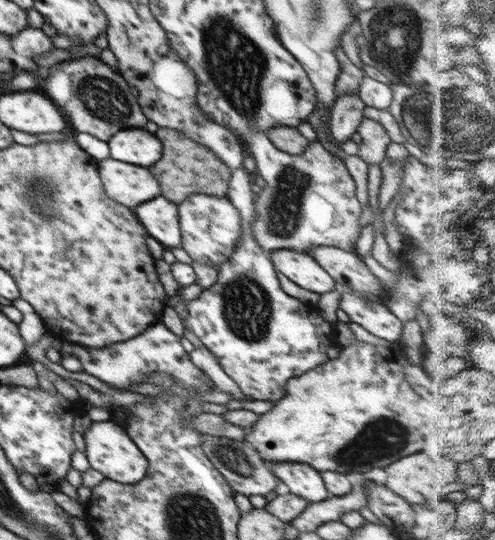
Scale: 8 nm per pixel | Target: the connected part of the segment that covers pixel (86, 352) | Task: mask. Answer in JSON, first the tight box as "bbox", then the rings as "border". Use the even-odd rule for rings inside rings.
{"bbox":[72,322,213,390],"border":[[[162,322],[149,326],[143,333],[124,342],[108,345],[104,348],[92,348],[72,343],[72,355],[82,361],[82,370],[102,379],[104,383],[120,389],[131,390],[131,385],[146,382],[152,373],[172,375],[187,390],[213,388],[212,380],[200,368],[192,364],[188,352],[180,343],[181,336],[170,331]]]}

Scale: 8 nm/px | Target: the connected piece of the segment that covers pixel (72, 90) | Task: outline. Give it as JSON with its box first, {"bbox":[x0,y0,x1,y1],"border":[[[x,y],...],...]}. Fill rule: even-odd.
{"bbox":[40,55,148,142],"border":[[[87,55],[61,61],[52,67],[40,68],[40,74],[46,79],[43,93],[52,96],[51,102],[66,112],[70,124],[78,132],[88,132],[98,140],[108,142],[116,132],[126,128],[142,128],[148,122],[124,77],[100,57]],[[108,120],[112,124],[108,124]]]}

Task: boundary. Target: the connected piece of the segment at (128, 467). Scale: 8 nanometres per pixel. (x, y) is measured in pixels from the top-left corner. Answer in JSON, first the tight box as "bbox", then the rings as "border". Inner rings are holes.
{"bbox":[84,422,148,484],"border":[[[92,422],[92,426],[84,432],[86,441],[86,457],[90,462],[90,467],[110,480],[122,484],[136,484],[146,476],[148,470],[148,460],[144,454],[134,446],[134,442],[126,436],[126,432],[112,424],[112,422]]]}

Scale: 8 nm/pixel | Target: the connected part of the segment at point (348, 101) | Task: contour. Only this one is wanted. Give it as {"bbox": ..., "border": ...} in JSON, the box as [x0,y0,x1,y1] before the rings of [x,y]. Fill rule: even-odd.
{"bbox":[330,94,366,144],"border":[[[344,94],[337,98],[330,108],[330,132],[338,144],[350,140],[354,132],[358,130],[366,105],[359,98],[359,94]]]}

